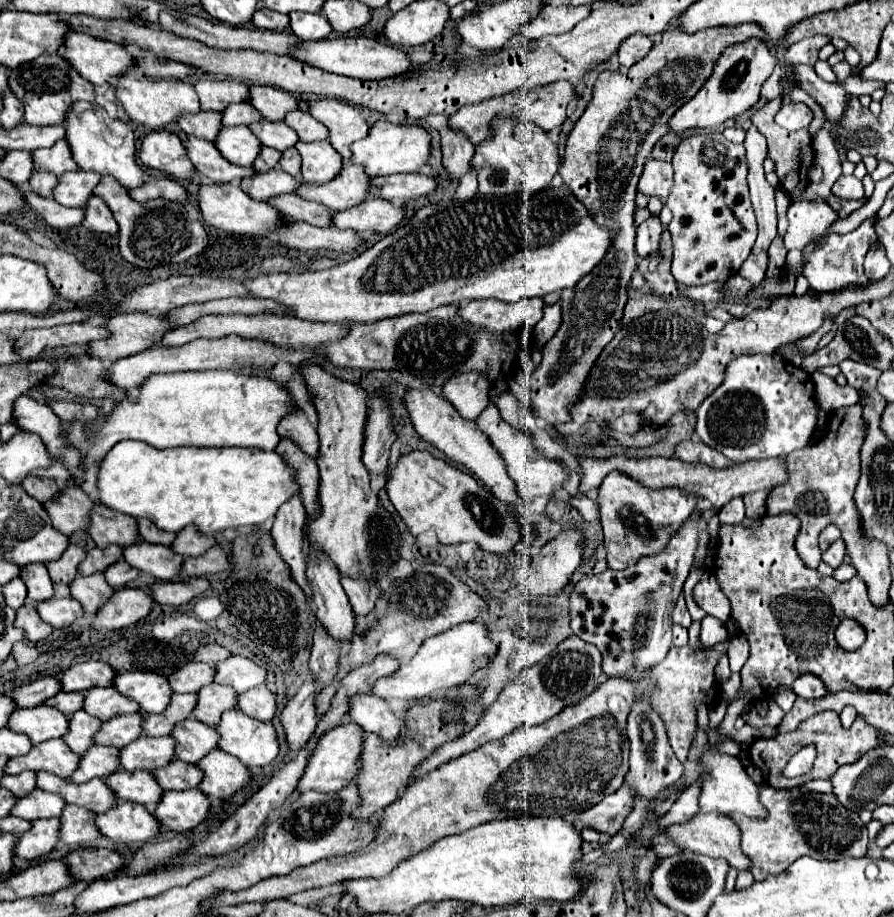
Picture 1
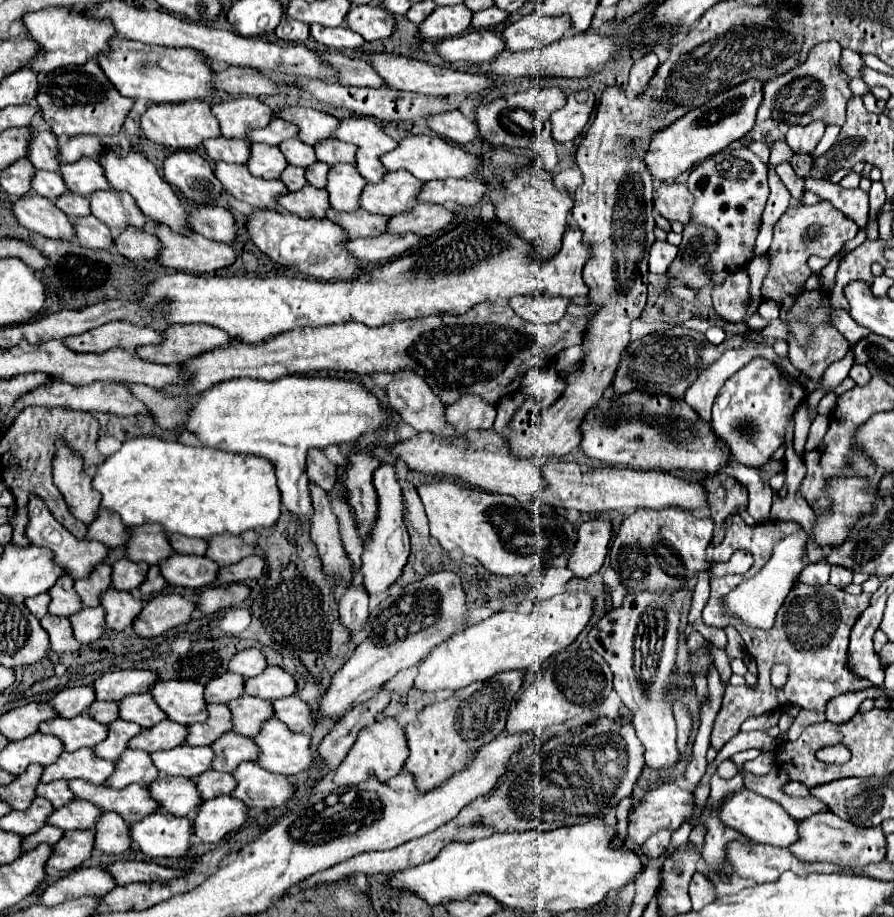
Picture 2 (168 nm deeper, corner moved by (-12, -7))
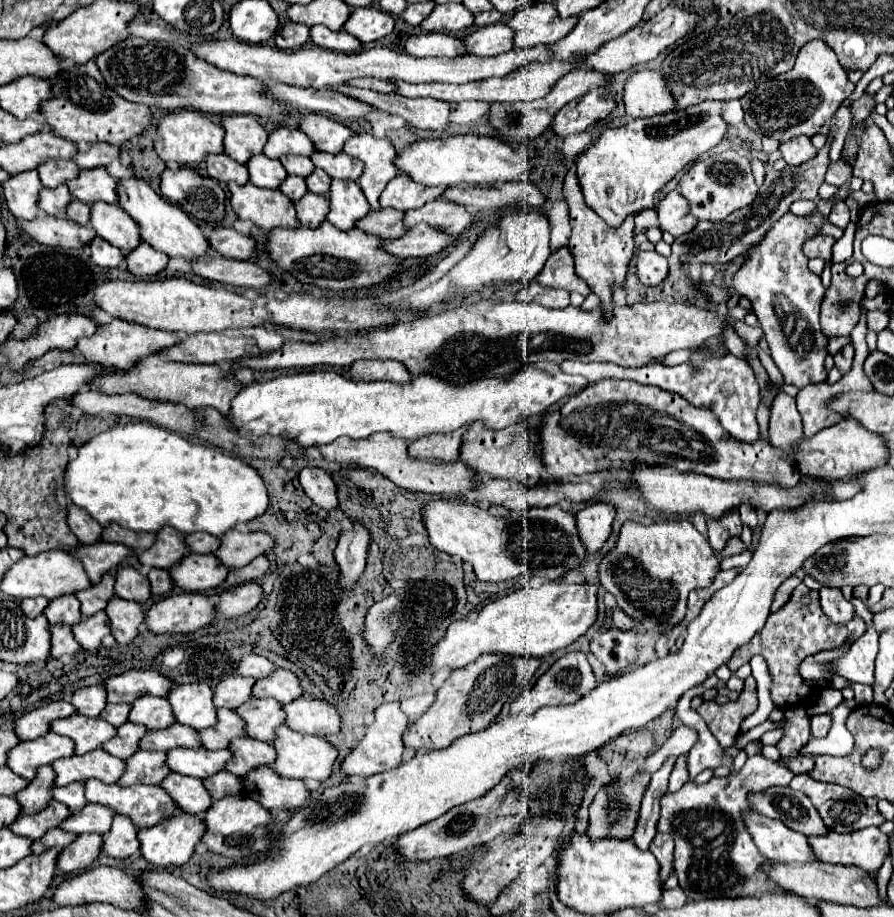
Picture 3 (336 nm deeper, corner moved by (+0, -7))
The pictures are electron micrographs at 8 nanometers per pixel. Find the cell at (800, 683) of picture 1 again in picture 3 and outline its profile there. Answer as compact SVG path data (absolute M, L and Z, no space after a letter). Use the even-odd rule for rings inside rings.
M816 714L816 716L812 716L810 724L812 724L812 736L822 738L832 728L832 716L830 714Z

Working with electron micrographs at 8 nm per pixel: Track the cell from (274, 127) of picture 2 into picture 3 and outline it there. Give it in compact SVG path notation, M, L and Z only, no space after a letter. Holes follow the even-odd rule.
M280 126L274 132L270 132L268 142L264 146L264 154L268 158L280 158L284 154L310 156L312 152L314 152L312 140L304 132L294 130L294 128L286 128L286 126Z

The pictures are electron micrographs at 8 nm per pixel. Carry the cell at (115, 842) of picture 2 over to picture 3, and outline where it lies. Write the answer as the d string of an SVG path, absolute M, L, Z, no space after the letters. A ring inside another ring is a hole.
M116 814L110 830L104 834L102 852L112 858L130 858L140 848L136 832L138 828L126 816Z

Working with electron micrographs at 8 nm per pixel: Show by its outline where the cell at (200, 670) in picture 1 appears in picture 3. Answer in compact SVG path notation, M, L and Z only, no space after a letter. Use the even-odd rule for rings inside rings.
M238 674L224 678L214 690L212 700L218 700L218 704L214 702L214 706L224 706L224 708L232 708L232 710L238 708L240 704L244 704L250 698L254 682L256 680L244 678L244 676L238 676Z

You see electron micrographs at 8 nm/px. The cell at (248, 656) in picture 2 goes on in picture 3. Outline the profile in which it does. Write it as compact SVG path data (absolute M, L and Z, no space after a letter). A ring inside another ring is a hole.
M248 654L240 660L236 672L240 676L252 676L252 678L264 678L268 676L268 672L274 670L274 664L264 658L264 656L258 656L258 654Z

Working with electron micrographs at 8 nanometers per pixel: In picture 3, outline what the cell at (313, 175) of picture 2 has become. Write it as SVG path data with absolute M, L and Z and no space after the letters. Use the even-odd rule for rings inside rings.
M316 168L312 172L312 176L306 176L306 186L310 192L316 194L326 194L330 188L330 176L326 172L320 172L320 168Z

